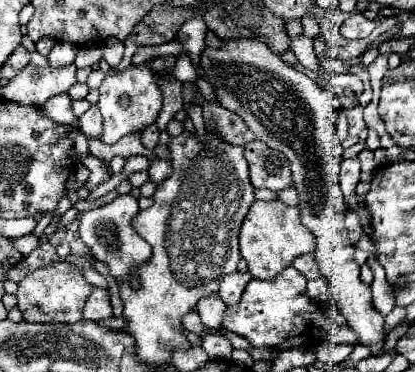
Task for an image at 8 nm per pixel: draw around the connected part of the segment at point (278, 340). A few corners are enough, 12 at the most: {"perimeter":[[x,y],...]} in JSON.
{"perimeter":[[287,267],[251,279],[223,327],[253,347],[313,345],[333,321]]}

